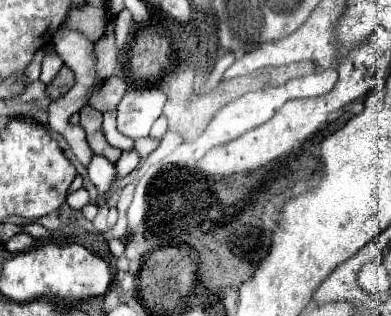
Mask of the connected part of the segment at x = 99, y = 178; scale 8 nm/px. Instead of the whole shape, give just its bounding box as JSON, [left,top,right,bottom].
[87,155,115,205]

